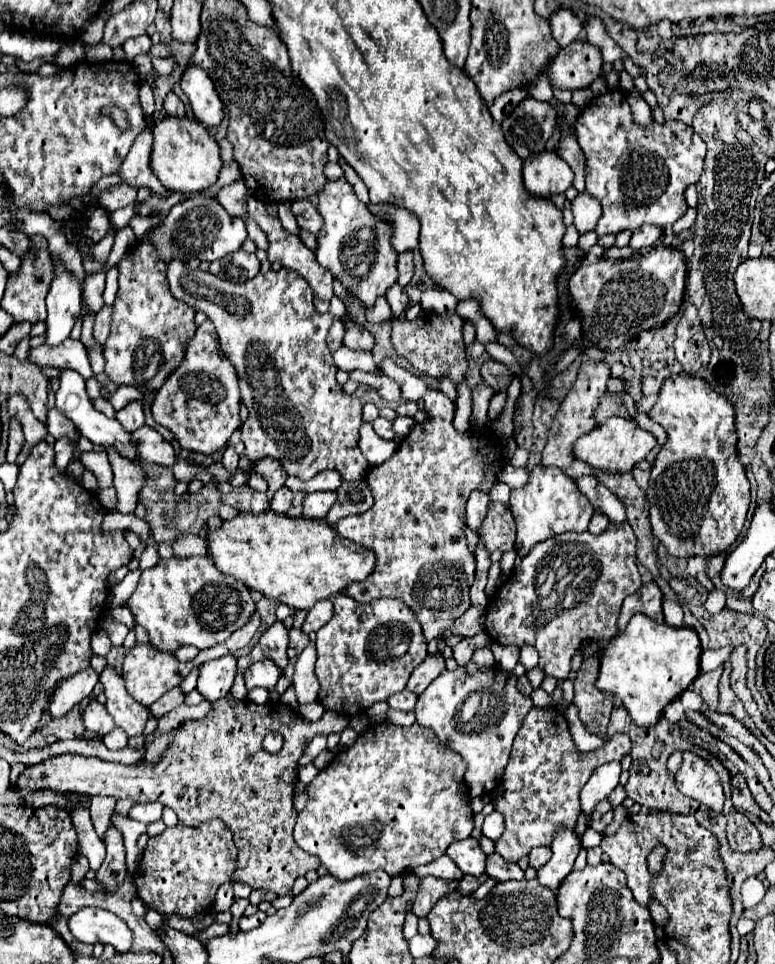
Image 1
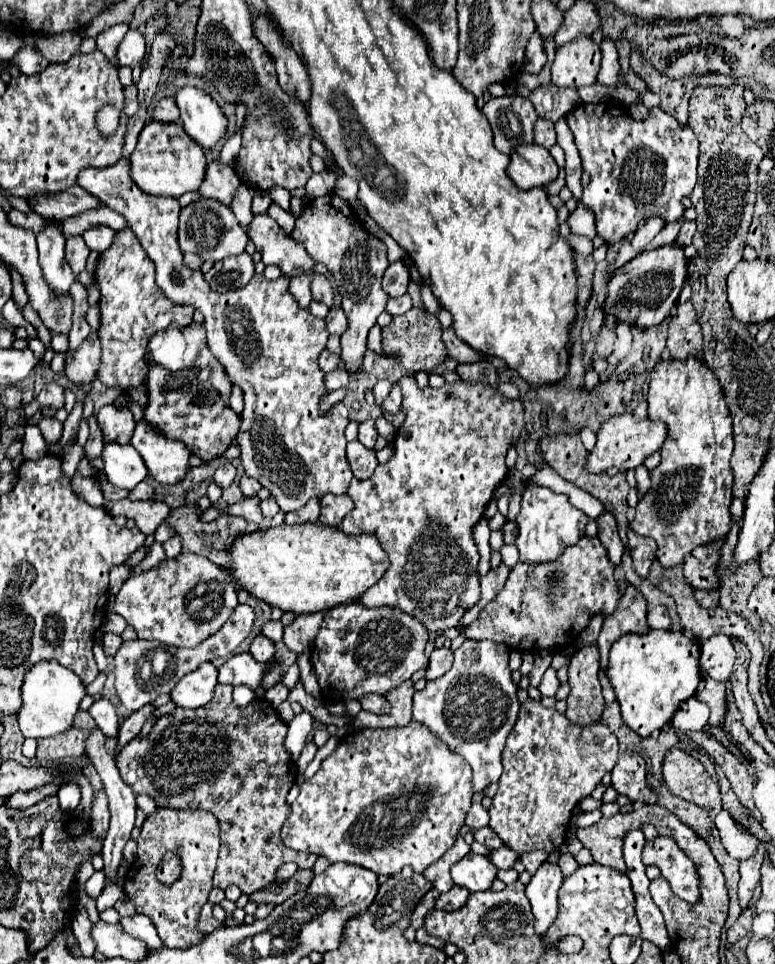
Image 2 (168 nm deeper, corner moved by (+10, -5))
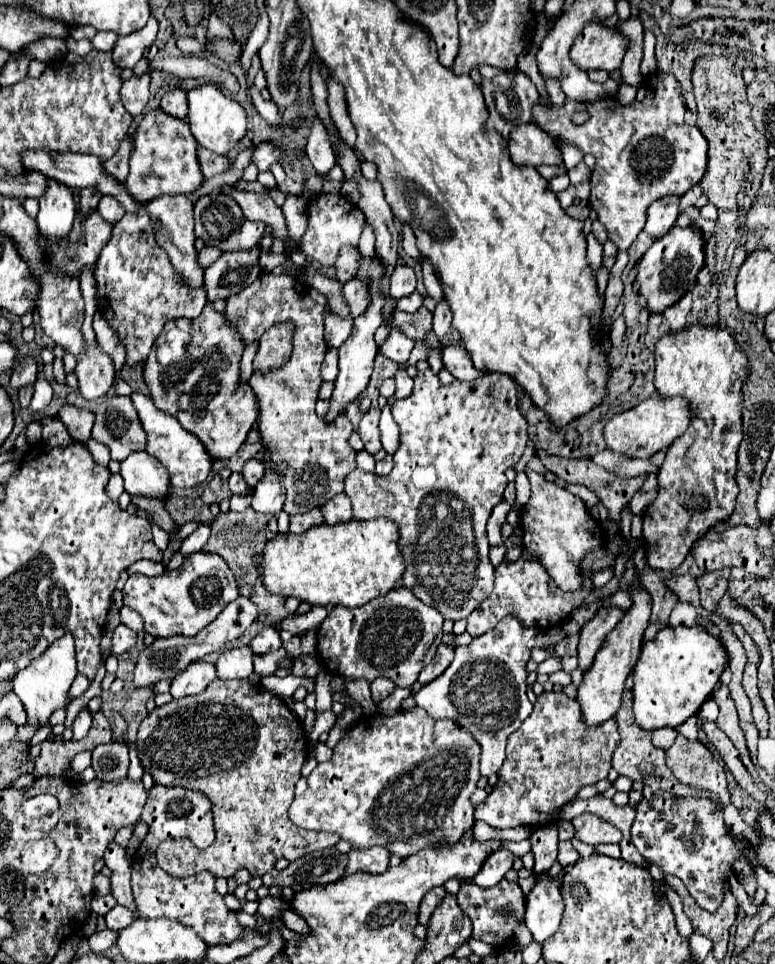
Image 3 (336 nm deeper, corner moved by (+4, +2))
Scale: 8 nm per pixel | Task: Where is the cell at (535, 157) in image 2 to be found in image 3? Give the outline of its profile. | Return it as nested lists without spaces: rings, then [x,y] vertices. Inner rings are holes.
[[[534,123],[514,127],[514,131],[510,131],[508,149],[516,165],[562,165],[562,153],[554,139]]]

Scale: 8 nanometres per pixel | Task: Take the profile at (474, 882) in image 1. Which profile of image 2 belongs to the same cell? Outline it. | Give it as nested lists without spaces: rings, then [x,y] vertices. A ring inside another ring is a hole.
[[[452,886],[446,894],[440,894],[440,898],[436,900],[436,908],[440,908],[440,910],[456,910],[456,908],[464,906],[468,896],[470,896],[468,890],[460,888],[460,886]]]

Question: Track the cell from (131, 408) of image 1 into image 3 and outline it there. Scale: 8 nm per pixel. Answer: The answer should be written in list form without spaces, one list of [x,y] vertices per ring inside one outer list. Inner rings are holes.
[[[106,397],[96,409],[92,439],[110,447],[116,461],[126,459],[134,451],[144,451],[146,433],[134,411],[130,397]]]

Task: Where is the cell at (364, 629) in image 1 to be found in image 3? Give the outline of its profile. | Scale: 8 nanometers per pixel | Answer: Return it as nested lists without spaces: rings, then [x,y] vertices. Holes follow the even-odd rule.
[[[398,587],[362,607],[330,607],[318,629],[318,657],[332,675],[374,681],[386,677],[396,687],[412,687],[418,673],[434,659],[442,641],[442,615],[424,605],[410,589]]]

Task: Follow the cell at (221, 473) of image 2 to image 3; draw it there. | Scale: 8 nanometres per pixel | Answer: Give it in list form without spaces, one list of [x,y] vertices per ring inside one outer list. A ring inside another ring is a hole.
[[[232,473],[228,481],[230,481],[230,491],[232,491],[234,495],[248,495],[248,493],[250,493],[250,489],[246,487],[246,481],[242,479],[240,473]]]

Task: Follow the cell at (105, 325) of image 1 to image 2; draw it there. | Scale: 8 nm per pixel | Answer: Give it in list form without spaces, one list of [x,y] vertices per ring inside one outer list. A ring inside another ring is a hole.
[[[90,334],[80,350],[74,352],[72,362],[66,366],[66,374],[72,382],[80,384],[84,390],[90,390],[90,382],[96,376],[96,368],[100,364],[100,340],[96,334]]]

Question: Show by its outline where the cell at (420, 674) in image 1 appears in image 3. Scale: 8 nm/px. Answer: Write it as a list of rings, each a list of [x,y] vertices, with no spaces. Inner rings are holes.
[[[376,679],[370,683],[370,691],[374,695],[374,703],[380,703],[380,699],[388,697],[394,691],[394,683],[390,683],[390,679]]]

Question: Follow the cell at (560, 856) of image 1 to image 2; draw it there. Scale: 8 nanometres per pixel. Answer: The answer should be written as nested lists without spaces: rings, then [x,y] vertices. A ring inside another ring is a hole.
[[[544,862],[540,870],[530,878],[526,896],[536,916],[536,932],[544,934],[558,914],[558,890],[562,886],[562,870],[558,864]]]

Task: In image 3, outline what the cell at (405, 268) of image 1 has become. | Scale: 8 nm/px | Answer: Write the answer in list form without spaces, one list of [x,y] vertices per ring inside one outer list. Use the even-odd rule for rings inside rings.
[[[398,265],[390,279],[390,297],[402,299],[406,295],[412,295],[414,291],[416,291],[416,275],[414,275],[412,267]]]

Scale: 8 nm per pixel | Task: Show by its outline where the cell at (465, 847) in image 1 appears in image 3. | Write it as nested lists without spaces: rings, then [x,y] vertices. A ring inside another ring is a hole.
[[[508,849],[494,851],[494,855],[490,855],[484,861],[482,869],[474,877],[474,883],[480,887],[492,887],[492,885],[500,883],[504,879],[506,871],[512,869],[512,863],[514,863],[514,855]]]

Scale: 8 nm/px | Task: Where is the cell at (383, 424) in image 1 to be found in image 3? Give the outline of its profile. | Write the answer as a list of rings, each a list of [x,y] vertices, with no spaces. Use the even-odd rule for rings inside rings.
[[[370,409],[362,421],[360,421],[360,427],[358,427],[358,433],[360,433],[360,439],[364,443],[364,449],[374,455],[382,449],[380,445],[380,431],[378,431],[378,417],[380,417],[380,409]]]

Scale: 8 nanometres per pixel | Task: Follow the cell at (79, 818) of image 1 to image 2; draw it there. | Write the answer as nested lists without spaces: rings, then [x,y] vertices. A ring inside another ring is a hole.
[[[103,870],[95,871],[94,874],[83,885],[89,896],[97,899],[105,886],[105,873]]]

